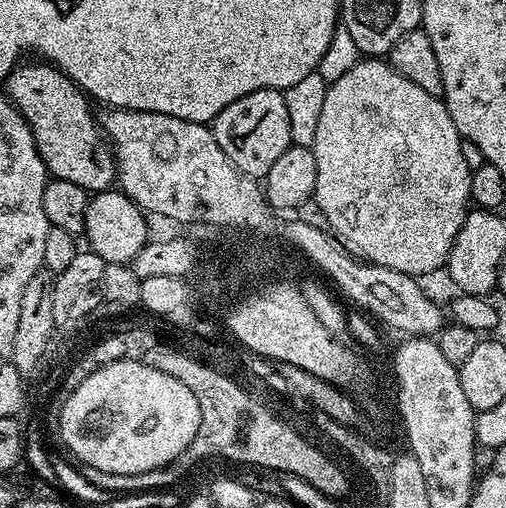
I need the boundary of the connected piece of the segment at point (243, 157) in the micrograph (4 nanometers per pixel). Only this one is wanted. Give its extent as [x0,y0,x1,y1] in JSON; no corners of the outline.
[212,90,292,180]

